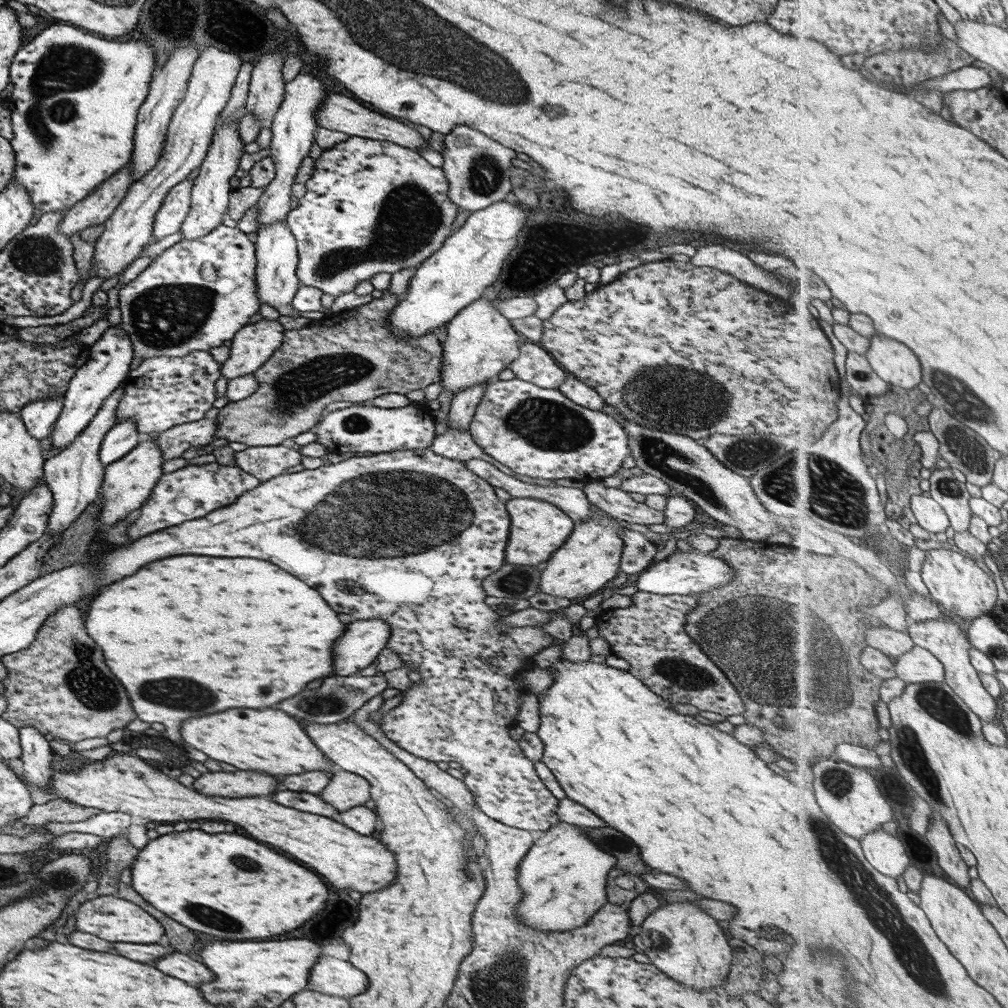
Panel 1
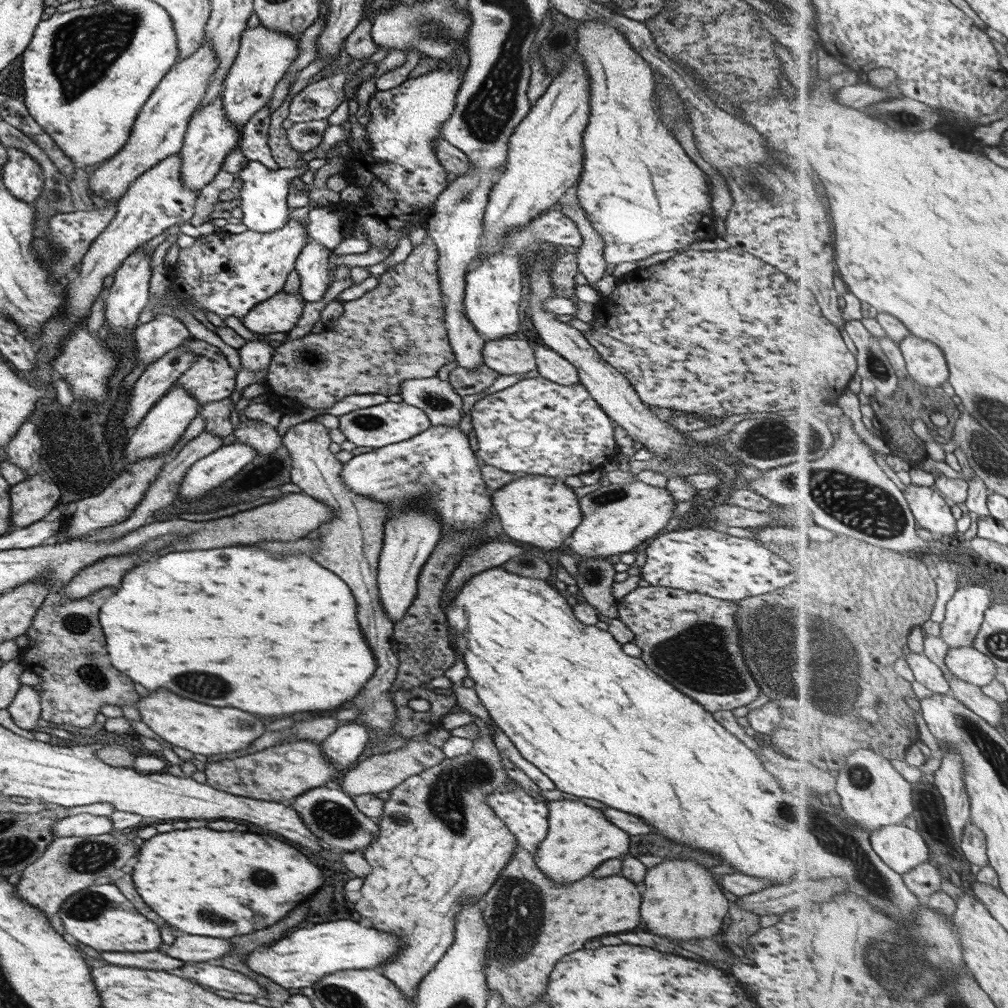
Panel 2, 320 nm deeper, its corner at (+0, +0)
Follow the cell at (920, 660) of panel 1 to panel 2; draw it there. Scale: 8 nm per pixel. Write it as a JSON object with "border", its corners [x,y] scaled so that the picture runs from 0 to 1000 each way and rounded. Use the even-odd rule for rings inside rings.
{"border":[[[945,642],[940,647],[938,653],[938,660],[943,667],[946,667],[948,672],[954,673],[963,679],[969,681],[979,681],[988,674],[990,670],[991,661],[988,659],[988,655],[982,652],[980,649],[975,649],[969,642]]]}

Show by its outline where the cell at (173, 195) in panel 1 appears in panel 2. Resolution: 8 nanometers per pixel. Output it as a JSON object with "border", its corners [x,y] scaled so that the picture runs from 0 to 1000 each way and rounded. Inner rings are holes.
{"border":[[[215,94],[208,102],[199,106],[187,118],[180,149],[177,151],[180,158],[179,178],[185,188],[197,189],[218,168],[224,153],[235,144],[236,131],[226,120],[220,99]]]}

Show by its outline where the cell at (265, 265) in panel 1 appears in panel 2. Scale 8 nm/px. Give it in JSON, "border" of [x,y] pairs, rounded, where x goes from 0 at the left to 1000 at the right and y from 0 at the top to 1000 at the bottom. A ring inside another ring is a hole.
{"border":[[[247,160],[233,173],[233,190],[234,195],[237,197],[237,206],[240,208],[239,222],[245,225],[245,228],[258,230],[259,232],[267,232],[269,229],[279,228],[286,219],[285,214],[287,214],[289,208],[283,201],[286,185],[288,185],[291,177],[298,175],[305,169],[305,163],[269,169],[258,161]]]}

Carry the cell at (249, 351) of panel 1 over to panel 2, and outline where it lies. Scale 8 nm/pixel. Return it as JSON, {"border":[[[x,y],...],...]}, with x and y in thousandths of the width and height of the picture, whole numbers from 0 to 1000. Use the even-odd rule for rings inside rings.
{"border":[[[277,289],[270,296],[265,296],[262,300],[251,304],[239,316],[239,321],[247,329],[259,333],[271,329],[285,330],[297,317],[303,301],[297,290],[281,292]]]}

